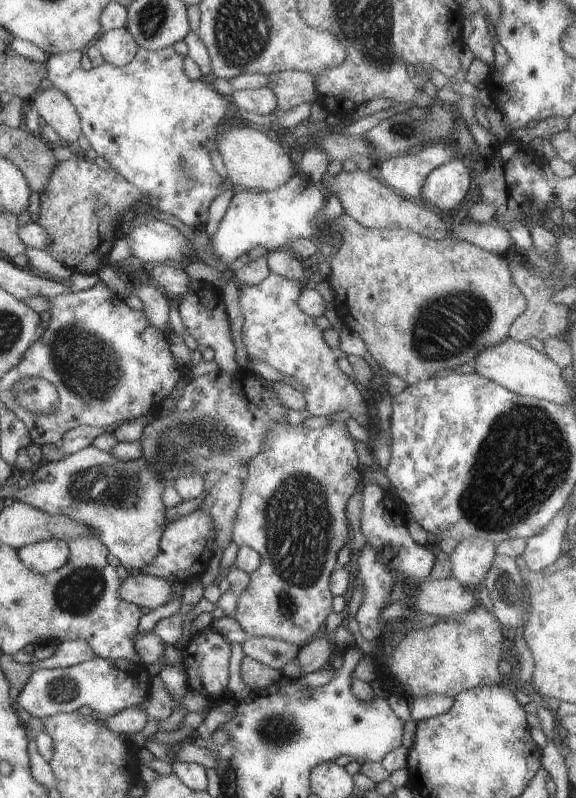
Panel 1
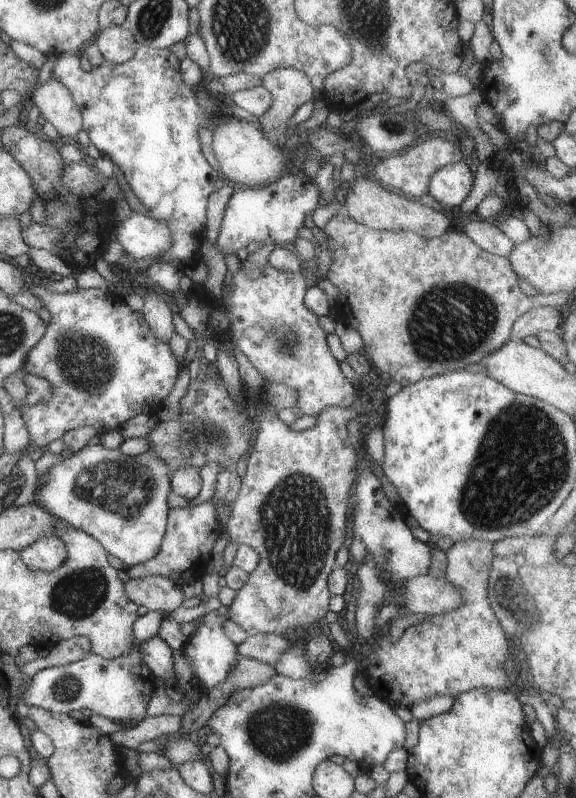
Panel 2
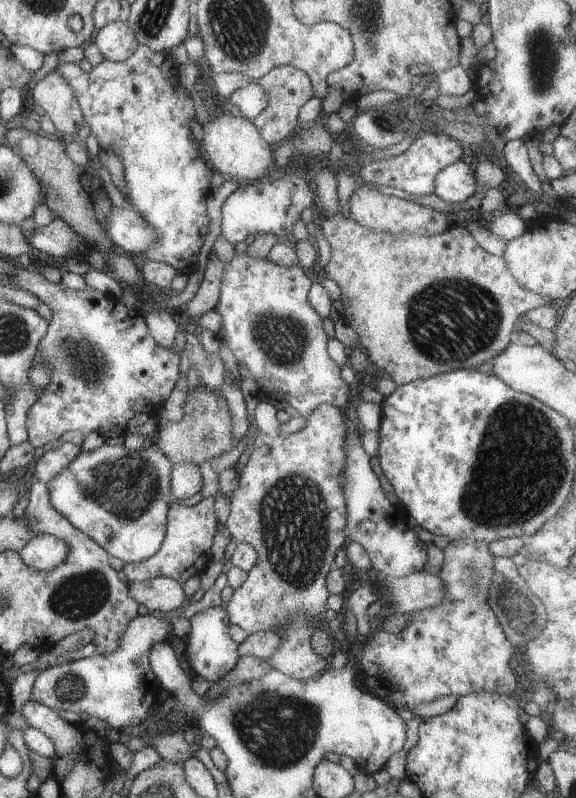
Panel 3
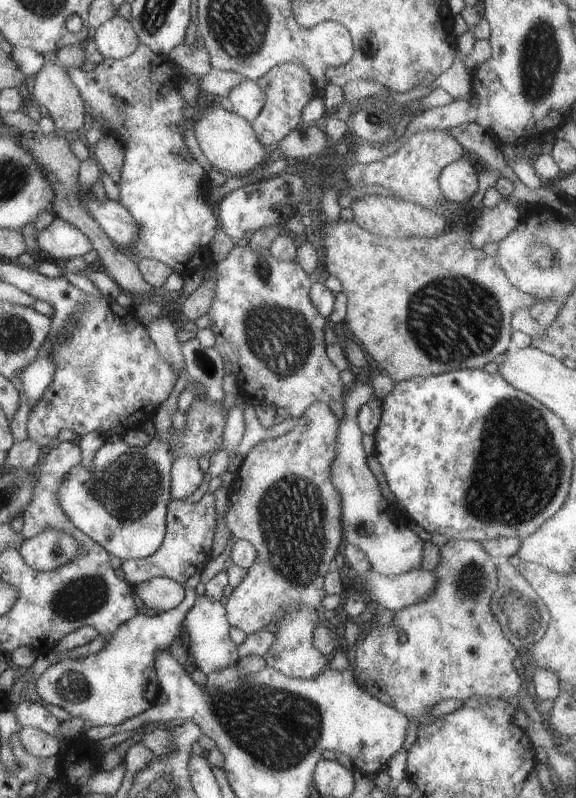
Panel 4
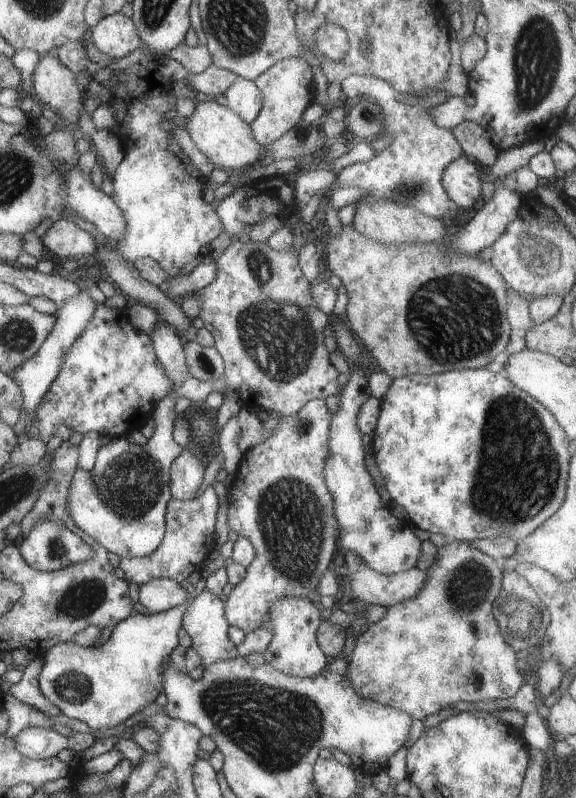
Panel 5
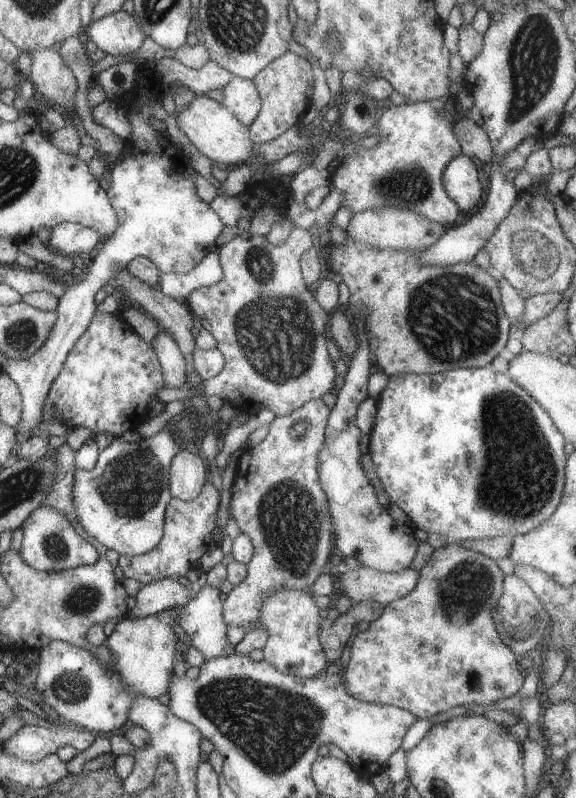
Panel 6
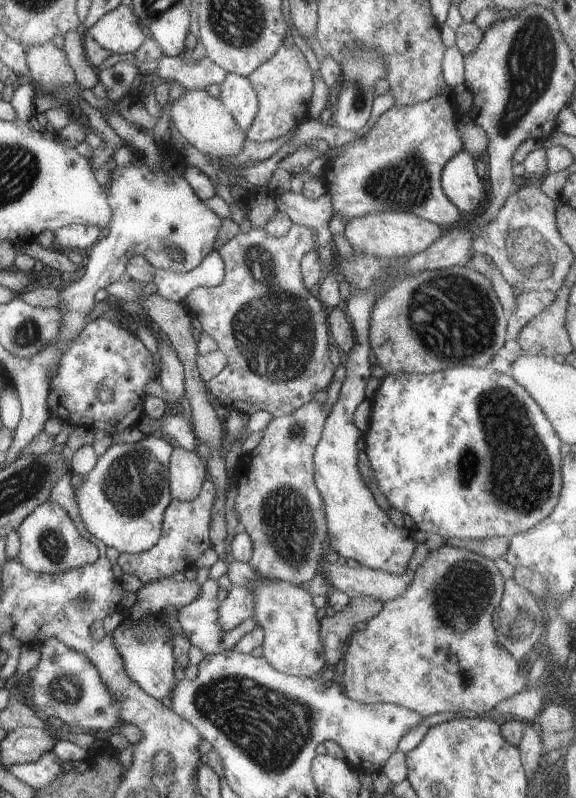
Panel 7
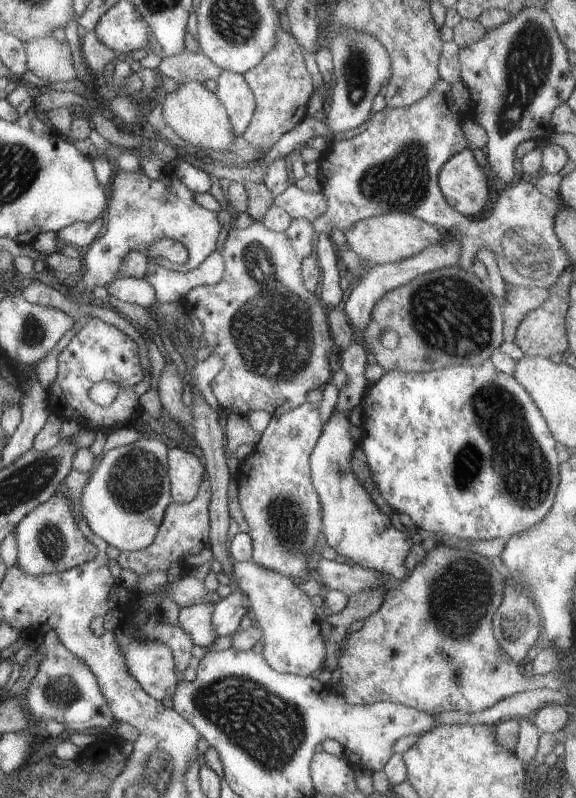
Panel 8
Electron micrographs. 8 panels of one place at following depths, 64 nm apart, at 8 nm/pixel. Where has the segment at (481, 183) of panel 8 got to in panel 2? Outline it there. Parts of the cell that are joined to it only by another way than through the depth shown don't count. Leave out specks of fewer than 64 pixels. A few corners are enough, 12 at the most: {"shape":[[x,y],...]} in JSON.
{"shape":[[461,160],[440,168],[428,193],[442,207],[461,205],[474,186]]}

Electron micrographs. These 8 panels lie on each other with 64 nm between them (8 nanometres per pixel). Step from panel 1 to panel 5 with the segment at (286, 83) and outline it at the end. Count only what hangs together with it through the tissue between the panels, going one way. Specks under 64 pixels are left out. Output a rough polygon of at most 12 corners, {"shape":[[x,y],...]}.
{"shape":[[303,58],[276,62],[254,80],[264,104],[249,124],[264,149],[314,102]]}

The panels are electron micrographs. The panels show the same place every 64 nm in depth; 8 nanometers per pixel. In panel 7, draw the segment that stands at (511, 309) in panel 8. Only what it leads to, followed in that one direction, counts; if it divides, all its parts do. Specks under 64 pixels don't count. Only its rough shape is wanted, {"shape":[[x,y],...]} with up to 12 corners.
{"shape":[[518,292],[508,339],[556,300],[556,292]]}

